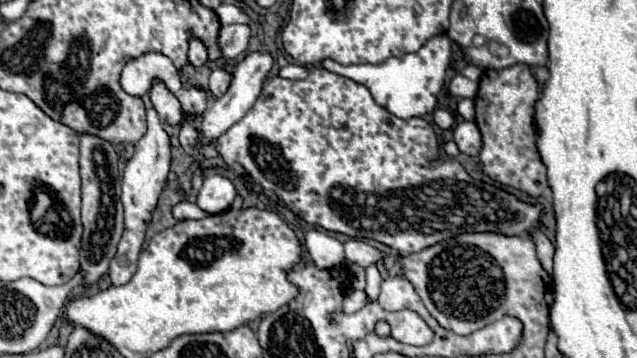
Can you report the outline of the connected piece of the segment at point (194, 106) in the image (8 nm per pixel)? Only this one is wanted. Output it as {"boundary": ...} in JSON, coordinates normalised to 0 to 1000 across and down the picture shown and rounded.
{"boundary":[[[289,243],[289,265],[286,271],[276,271],[283,288],[286,288],[286,304],[289,316],[295,321],[317,321],[320,299],[323,299],[323,260],[314,254],[314,249],[292,249]]]}

